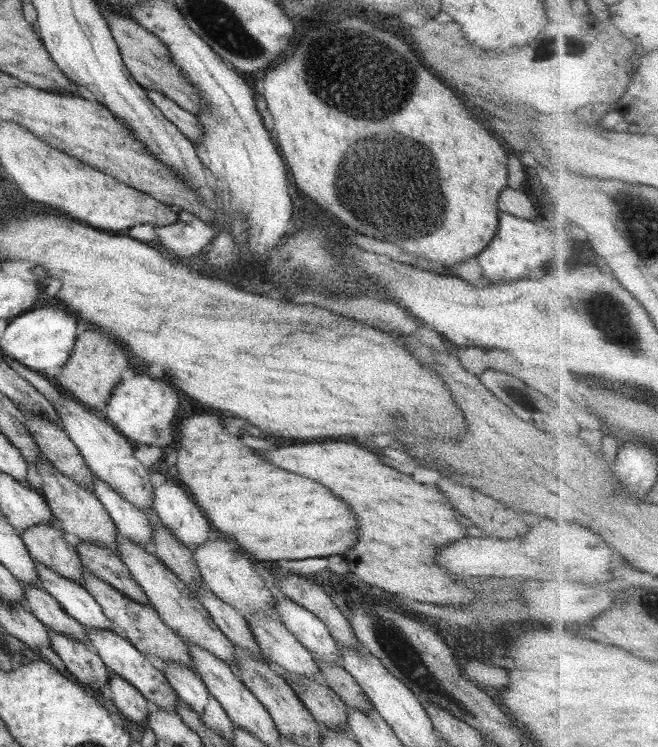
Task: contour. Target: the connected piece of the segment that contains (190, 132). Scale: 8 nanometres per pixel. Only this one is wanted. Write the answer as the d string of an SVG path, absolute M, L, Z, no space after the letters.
M146 89L146 93L154 106L160 109L164 118L168 118L172 124L175 124L188 140L193 143L200 140L200 136L204 134L204 129L201 128L200 119L196 115L184 110L176 102L156 90Z

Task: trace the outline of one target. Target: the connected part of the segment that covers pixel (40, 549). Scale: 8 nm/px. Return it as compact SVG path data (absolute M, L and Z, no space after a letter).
M55 523L30 526L19 534L30 557L48 566L63 578L83 586L84 568L76 550L63 538L65 532Z

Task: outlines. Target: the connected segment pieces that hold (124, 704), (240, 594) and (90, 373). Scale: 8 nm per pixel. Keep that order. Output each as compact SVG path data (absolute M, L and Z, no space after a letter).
M112 673L107 683L112 691L112 702L128 720L132 722L148 720L148 701L136 687L118 673Z
M211 538L207 542L196 546L193 550L193 558L200 570L201 580L222 601L236 608L244 618L252 613L275 614L275 599L270 590L266 588L264 578L258 574L252 560L245 554L236 552L238 548L228 546L226 538Z
M86 330L76 339L70 358L53 383L86 407L100 409L106 406L112 390L121 381L122 371L126 370L126 366L128 366L128 358L120 344L112 342L112 338L106 336L104 332Z

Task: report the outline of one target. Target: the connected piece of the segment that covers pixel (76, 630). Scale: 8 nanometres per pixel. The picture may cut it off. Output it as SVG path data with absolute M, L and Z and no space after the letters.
M29 584L22 586L24 609L32 612L48 628L66 634L66 636L84 643L84 645L88 644L89 650L92 650L88 638L86 638L88 635L86 634L86 627L64 612L60 603L52 595L42 588L37 588L37 586L29 586Z

